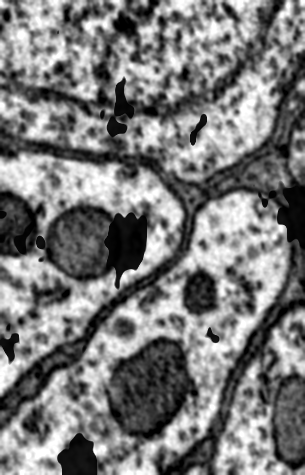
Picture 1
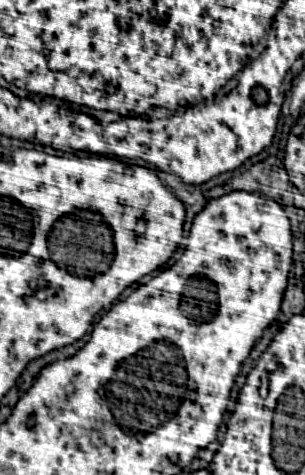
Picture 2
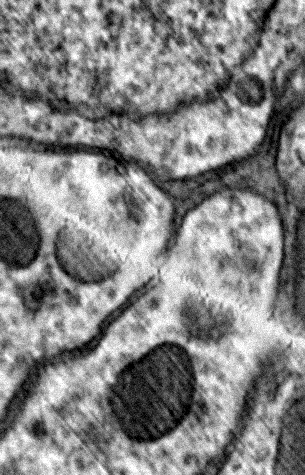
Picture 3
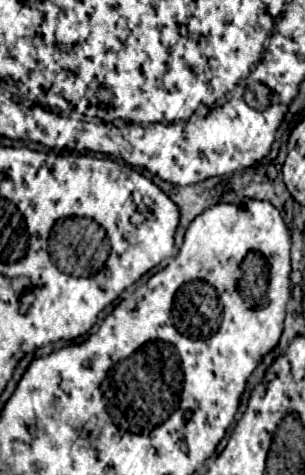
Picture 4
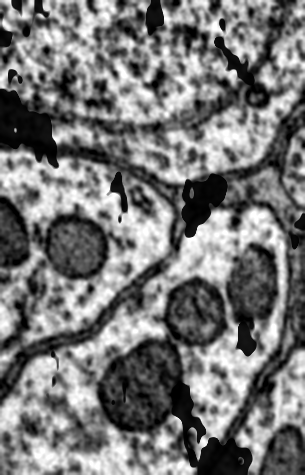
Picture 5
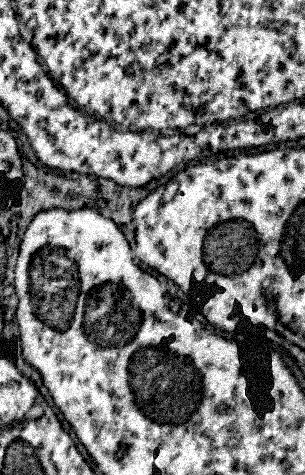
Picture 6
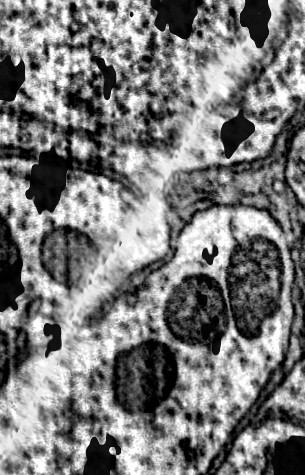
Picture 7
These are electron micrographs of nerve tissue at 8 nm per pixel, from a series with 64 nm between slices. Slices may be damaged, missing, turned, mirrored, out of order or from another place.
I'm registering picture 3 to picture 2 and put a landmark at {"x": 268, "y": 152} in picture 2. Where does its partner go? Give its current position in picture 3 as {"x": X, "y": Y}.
{"x": 260, "y": 147}

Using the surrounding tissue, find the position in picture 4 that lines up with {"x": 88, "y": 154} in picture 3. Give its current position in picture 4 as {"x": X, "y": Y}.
{"x": 96, "y": 159}

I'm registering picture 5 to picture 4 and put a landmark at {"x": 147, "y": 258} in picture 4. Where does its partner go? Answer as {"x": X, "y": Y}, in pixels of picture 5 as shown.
{"x": 147, "y": 258}

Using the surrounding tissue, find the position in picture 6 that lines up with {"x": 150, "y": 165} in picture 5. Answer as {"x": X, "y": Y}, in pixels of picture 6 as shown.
{"x": 154, "y": 165}

